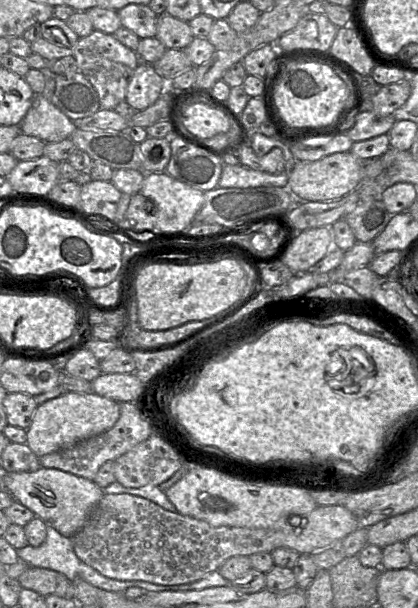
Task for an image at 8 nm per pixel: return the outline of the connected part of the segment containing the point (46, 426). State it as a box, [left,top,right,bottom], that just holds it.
[26,392,120,458]

